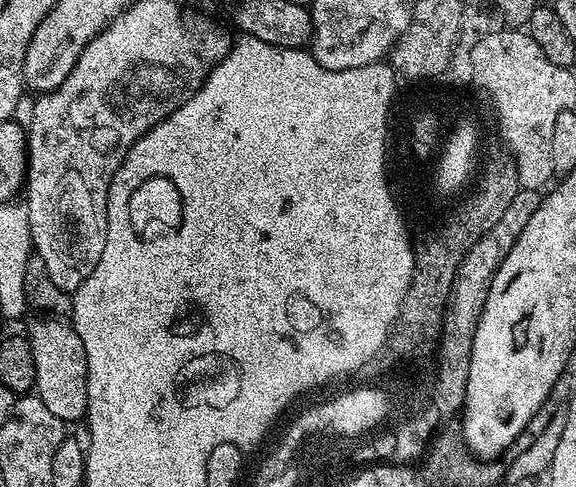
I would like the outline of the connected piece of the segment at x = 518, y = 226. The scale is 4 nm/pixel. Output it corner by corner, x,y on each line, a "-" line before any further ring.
528,188
516,190
500,220
471,246
460,264
453,284
453,294
443,315
443,328
435,350
437,364
435,401
441,406
443,419
456,417
463,407
465,386
468,385
469,358
472,357
473,334
484,308
488,288
505,255
509,254
513,243
525,228
525,223
529,222
533,211
540,205
542,197
540,191

